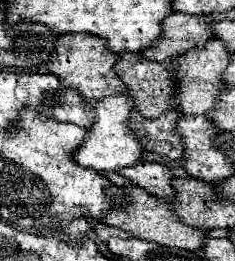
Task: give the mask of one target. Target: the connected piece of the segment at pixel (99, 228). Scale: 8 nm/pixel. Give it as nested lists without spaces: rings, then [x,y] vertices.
[[[96,220],[91,223],[91,227],[97,236],[100,237],[101,241],[108,241],[108,237],[112,237],[112,235],[120,235],[120,237],[124,239],[133,238],[132,233],[128,233],[128,231],[124,231],[124,229],[110,227],[110,225],[106,225],[102,222],[99,223],[99,221]]]

